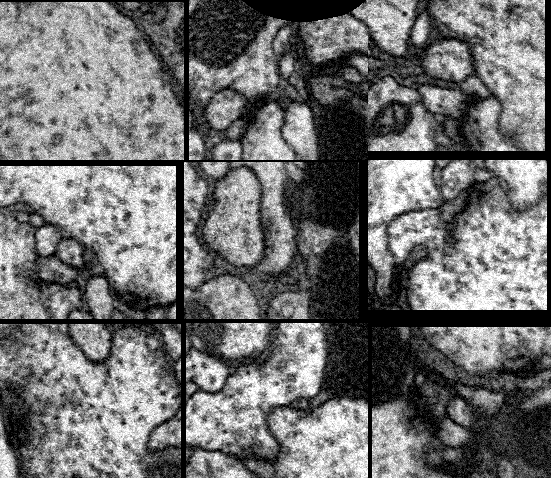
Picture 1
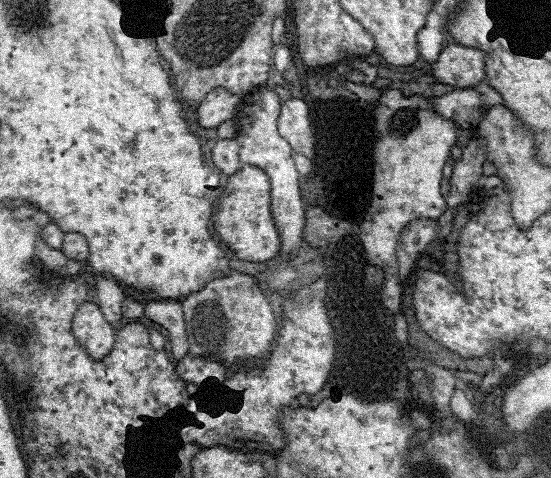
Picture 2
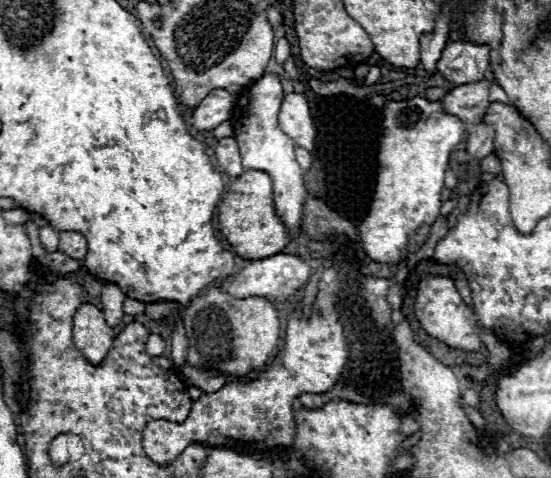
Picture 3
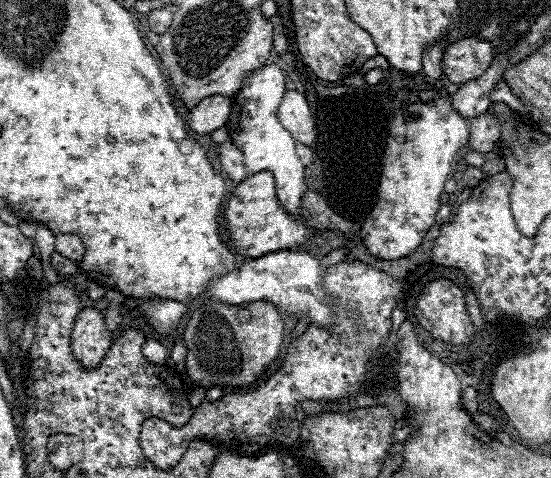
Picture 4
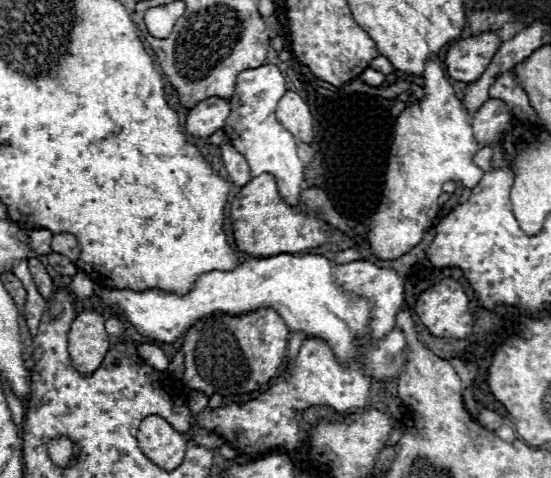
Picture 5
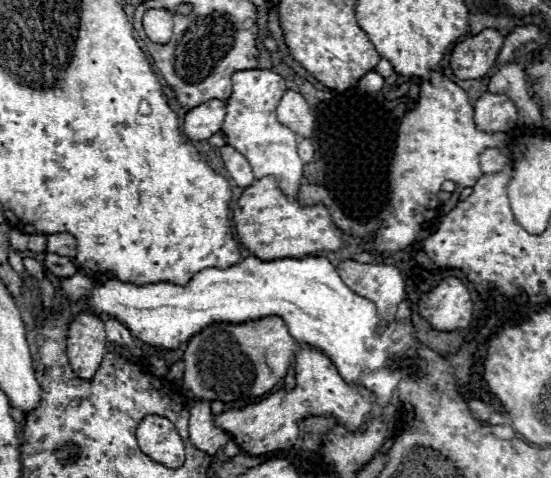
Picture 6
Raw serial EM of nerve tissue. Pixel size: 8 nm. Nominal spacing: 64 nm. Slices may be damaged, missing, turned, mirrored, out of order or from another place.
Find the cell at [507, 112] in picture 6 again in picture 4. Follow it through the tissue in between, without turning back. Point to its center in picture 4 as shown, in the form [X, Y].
[485, 131]

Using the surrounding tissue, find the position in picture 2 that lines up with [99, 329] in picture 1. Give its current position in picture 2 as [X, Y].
[103, 324]

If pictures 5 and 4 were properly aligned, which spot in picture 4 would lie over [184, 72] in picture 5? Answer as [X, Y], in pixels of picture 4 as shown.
[184, 72]

